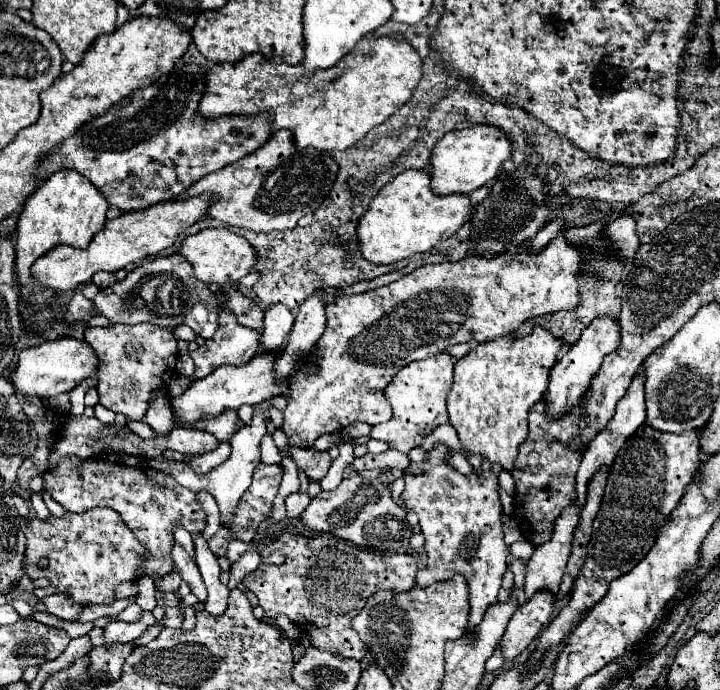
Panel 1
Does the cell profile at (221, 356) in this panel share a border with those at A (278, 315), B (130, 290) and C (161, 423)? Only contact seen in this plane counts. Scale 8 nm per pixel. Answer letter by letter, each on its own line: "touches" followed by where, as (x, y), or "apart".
A: touches (258, 341)
B: touches (234, 319)
C: apart

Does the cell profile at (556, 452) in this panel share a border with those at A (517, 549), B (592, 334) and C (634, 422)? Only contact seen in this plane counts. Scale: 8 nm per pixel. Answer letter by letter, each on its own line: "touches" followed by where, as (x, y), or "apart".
A: touches (529, 542)
B: touches (566, 410)
C: touches (575, 478)

